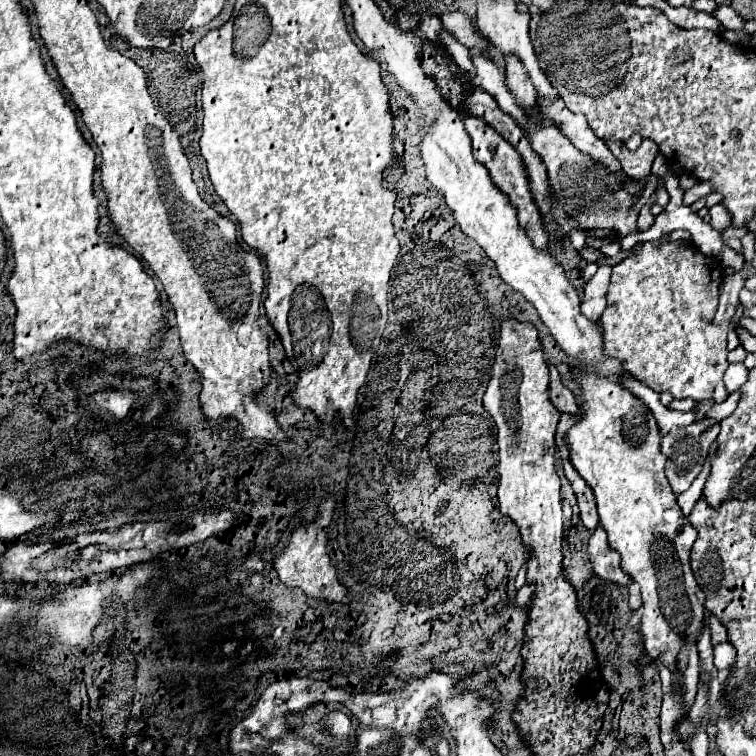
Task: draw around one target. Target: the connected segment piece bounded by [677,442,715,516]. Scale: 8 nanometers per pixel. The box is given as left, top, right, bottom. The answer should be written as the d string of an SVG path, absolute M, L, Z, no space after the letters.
M713 442L713 446L711 446L711 454L709 454L709 458L707 458L707 466L703 466L703 474L699 476L699 480L695 480L687 492L683 492L683 494L677 496L677 504L679 504L679 508L683 510L685 516L691 514L695 502L701 498L699 494L701 494L701 490L703 490L703 482L705 482L705 478L707 478L707 470L709 470L709 464L711 464L713 454L715 454L715 442Z

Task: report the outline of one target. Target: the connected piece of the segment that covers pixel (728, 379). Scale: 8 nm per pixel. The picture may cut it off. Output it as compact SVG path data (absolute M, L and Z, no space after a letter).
M731 364L725 372L725 386L729 392L735 392L737 388L741 388L747 382L747 368L743 364Z

